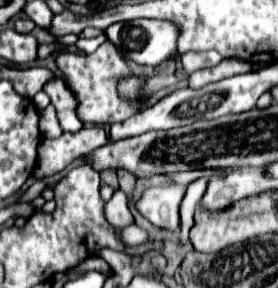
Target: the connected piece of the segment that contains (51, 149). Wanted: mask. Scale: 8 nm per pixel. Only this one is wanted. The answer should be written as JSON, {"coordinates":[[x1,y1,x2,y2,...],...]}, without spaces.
{"coordinates":[[86,126,74,134,66,132,56,140,42,140,38,150,38,162,34,176,38,180,54,176,62,172,66,166,70,166,74,160,82,158,84,154,96,150,98,146,104,146,106,134,102,126]]}

